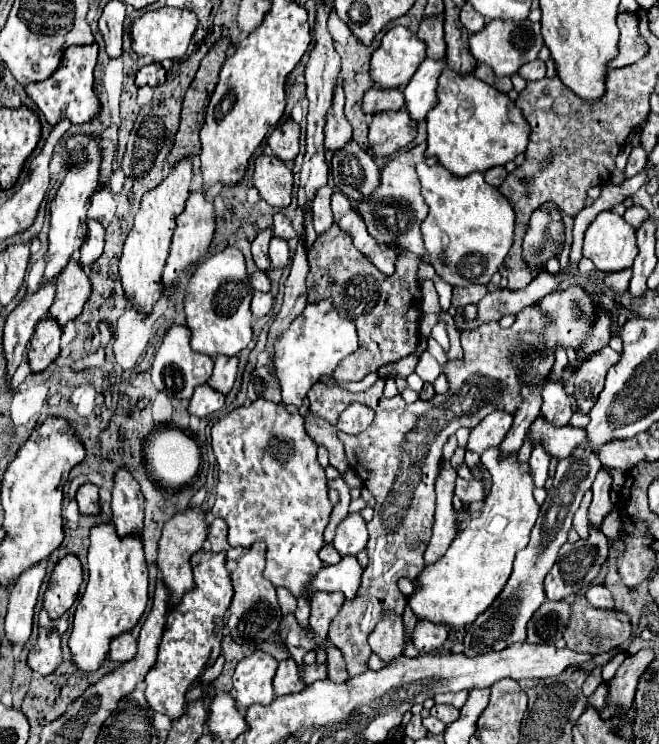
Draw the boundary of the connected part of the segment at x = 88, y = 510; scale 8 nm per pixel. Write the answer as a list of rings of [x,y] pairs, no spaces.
[[[86,483],[78,489],[76,501],[82,515],[98,515],[100,513],[100,501],[98,501],[98,487],[92,483]]]

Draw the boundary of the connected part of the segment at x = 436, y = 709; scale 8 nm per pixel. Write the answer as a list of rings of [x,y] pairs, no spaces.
[[[434,705],[430,709],[430,715],[438,717],[444,725],[450,725],[452,721],[456,721],[460,717],[460,711],[456,707],[452,707],[452,705]]]

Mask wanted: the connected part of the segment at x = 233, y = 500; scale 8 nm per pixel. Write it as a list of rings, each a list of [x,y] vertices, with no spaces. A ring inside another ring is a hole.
[[[258,399],[250,405],[240,405],[226,417],[222,417],[212,427],[212,451],[218,461],[218,485],[216,503],[212,507],[214,517],[222,517],[228,523],[228,543],[232,547],[250,547],[254,541],[264,541],[267,545],[266,569],[264,577],[276,587],[286,587],[294,597],[304,591],[314,595],[316,591],[342,591],[346,599],[358,595],[362,567],[356,556],[342,557],[340,563],[322,567],[318,553],[324,545],[322,533],[328,525],[332,503],[326,491],[326,473],[316,459],[318,445],[304,429],[304,419],[300,413],[288,413],[282,403],[272,403]]]

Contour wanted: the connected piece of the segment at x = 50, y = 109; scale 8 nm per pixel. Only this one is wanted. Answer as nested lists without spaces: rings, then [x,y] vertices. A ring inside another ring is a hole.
[[[96,43],[68,47],[68,51],[64,51],[58,71],[50,79],[32,83],[26,87],[26,93],[36,103],[36,107],[44,113],[44,117],[50,125],[56,125],[62,119],[70,119],[72,123],[88,123],[100,113],[100,101],[92,89],[92,83],[94,83],[92,71],[96,65],[96,57],[98,57]]]

